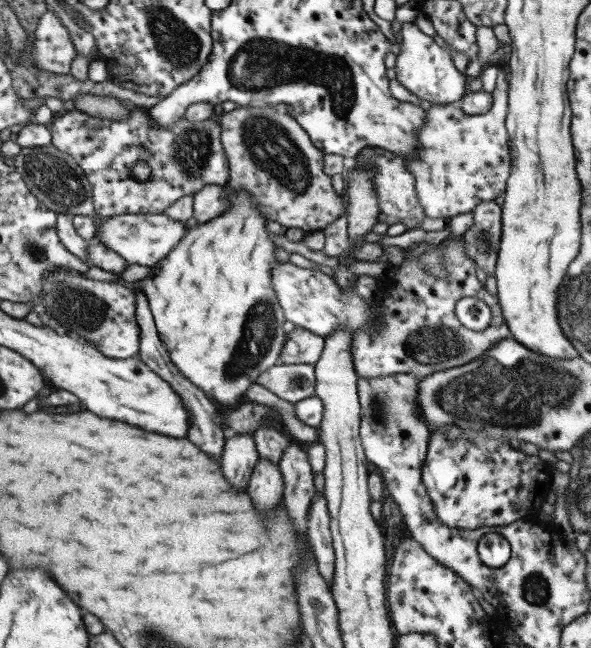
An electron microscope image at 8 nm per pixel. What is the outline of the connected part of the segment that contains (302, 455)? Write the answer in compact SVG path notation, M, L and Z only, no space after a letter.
M288 445L277 463L284 484L284 498L288 512L300 536L306 538L308 509L316 493L314 474L304 445Z

